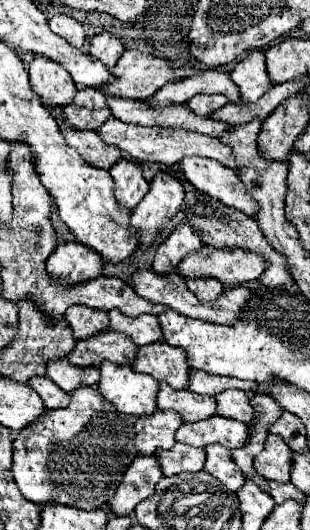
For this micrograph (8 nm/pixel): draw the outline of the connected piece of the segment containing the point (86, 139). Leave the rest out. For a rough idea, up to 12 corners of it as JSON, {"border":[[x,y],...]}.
{"border":[[50,113],[58,121],[60,133],[84,161],[110,169],[122,149],[102,143],[94,131],[76,129],[62,113]]}

